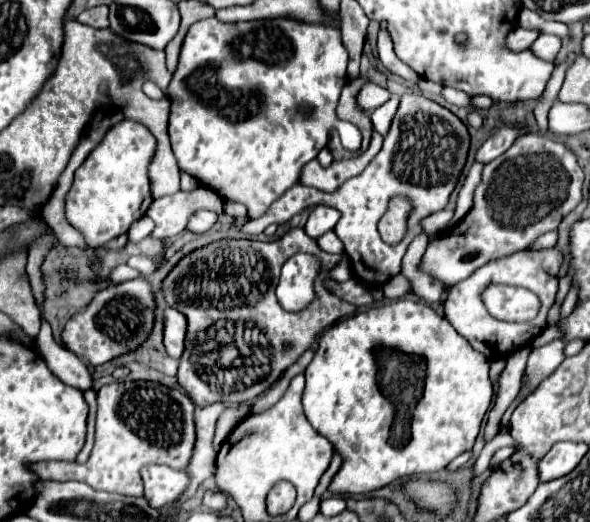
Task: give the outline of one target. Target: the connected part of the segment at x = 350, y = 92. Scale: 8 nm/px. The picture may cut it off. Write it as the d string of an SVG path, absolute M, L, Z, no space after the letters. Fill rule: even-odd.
M358 76L354 80L348 80L348 84L344 86L342 90L342 96L340 96L340 102L338 102L338 108L336 108L336 116L340 120L348 120L352 124L356 125L362 132L362 144L358 151L362 153L368 148L370 144L370 138L372 138L372 120L370 116L358 106L356 102L356 96L358 92L362 90L362 86L368 82L366 76Z

